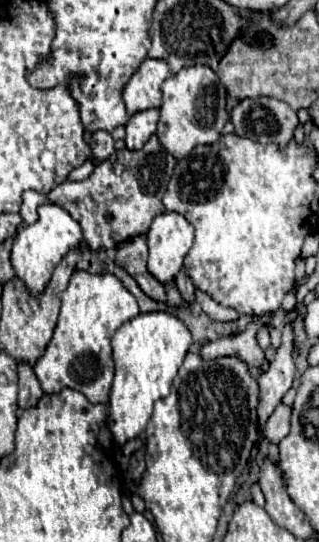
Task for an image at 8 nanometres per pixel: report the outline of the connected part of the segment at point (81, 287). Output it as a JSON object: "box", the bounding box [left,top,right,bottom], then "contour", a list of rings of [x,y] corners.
{"box":[34,271,138,403],"contour":[[[74,271],[70,285],[60,293],[62,309],[46,353],[34,365],[44,393],[60,393],[64,387],[86,395],[90,403],[108,403],[114,377],[110,339],[122,323],[138,315],[138,303],[114,275],[90,275]]]}

